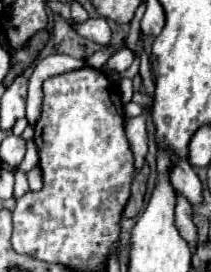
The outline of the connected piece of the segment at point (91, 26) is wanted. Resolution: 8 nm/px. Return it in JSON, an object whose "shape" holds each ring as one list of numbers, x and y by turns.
{"shape":[[89,18,87,22,73,22,71,26,79,36,89,38,89,40,101,44,101,46,107,44,107,40,111,38,111,30,109,30,109,26,107,26,107,22,103,18,97,18,97,20]]}

